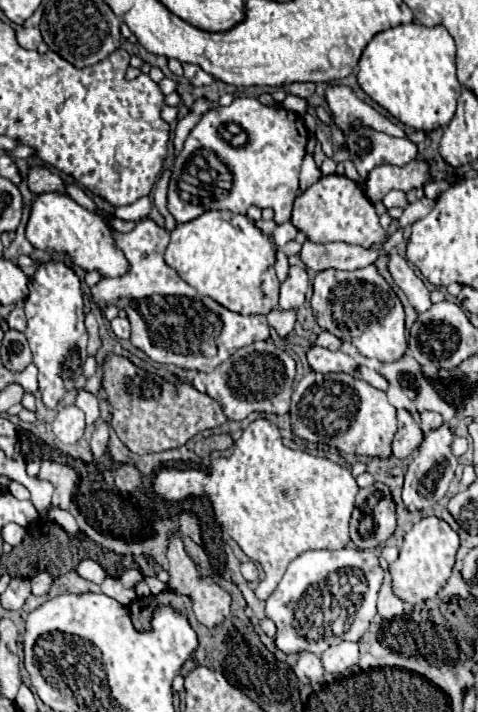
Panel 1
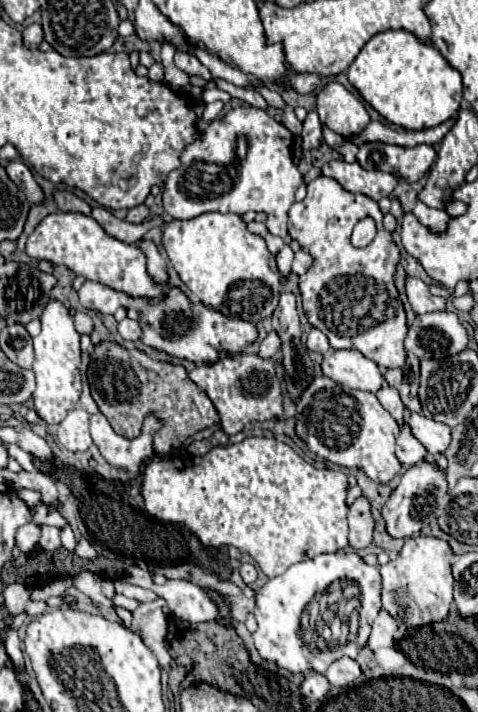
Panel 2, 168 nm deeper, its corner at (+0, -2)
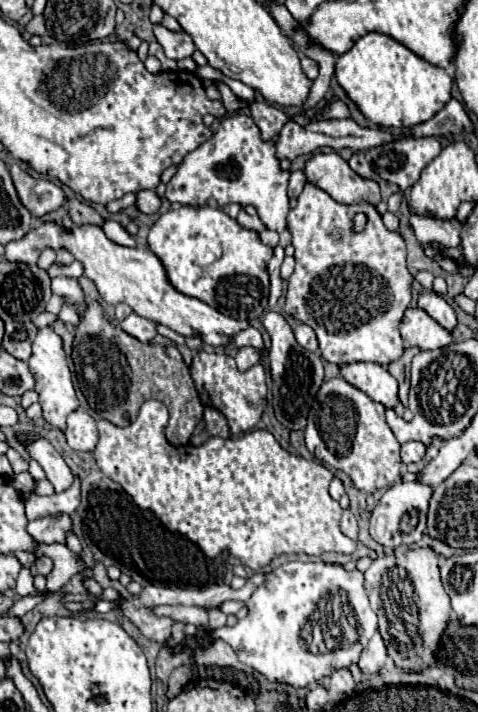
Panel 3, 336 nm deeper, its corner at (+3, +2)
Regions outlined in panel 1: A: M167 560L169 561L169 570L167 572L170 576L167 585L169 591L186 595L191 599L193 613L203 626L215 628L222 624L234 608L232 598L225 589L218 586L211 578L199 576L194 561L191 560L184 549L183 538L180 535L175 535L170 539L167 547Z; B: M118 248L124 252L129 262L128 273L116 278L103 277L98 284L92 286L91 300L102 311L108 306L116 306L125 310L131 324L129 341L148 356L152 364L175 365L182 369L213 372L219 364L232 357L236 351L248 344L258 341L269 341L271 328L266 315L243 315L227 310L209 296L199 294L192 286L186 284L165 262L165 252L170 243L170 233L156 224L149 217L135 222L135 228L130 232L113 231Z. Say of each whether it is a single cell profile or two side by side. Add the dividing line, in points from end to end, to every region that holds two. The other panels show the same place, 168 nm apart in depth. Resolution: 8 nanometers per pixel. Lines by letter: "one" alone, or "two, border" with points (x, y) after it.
A: one
B: one

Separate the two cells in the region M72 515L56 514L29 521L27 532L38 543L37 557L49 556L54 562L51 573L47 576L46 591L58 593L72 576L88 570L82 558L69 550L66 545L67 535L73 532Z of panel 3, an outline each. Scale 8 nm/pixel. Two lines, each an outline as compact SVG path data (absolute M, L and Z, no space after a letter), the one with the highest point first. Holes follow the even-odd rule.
M56 514L29 521L27 532L38 544L66 544L67 535L73 532L72 515Z
M38 544L37 557L39 555L49 556L54 562L51 573L47 576L46 591L58 593L72 576L88 570L87 564L82 558L69 550L66 544Z

